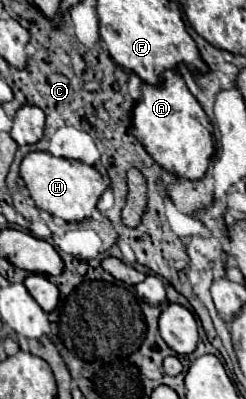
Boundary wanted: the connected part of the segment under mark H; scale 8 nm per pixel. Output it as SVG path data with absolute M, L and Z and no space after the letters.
M43 151L29 153L23 159L21 179L25 181L37 209L43 209L55 217L61 217L67 223L87 221L91 217L99 197L107 189L107 183L103 181L101 173L95 167L85 165L81 161L53 157L51 153L43 153Z

